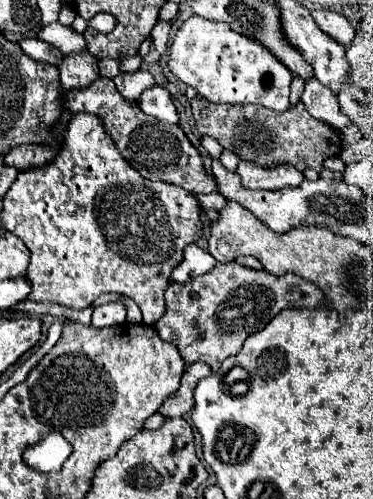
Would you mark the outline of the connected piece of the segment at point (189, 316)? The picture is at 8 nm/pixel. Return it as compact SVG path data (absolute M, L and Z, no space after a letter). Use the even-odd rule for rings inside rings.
M236 261L216 263L212 271L190 279L190 283L170 283L166 289L166 315L156 331L164 341L178 347L180 357L190 365L204 361L216 373L222 361L242 349L246 337L262 331L272 317L288 307L320 307L324 293L294 273L280 277L268 271L254 271ZM226 303L226 321L220 321L220 309Z

